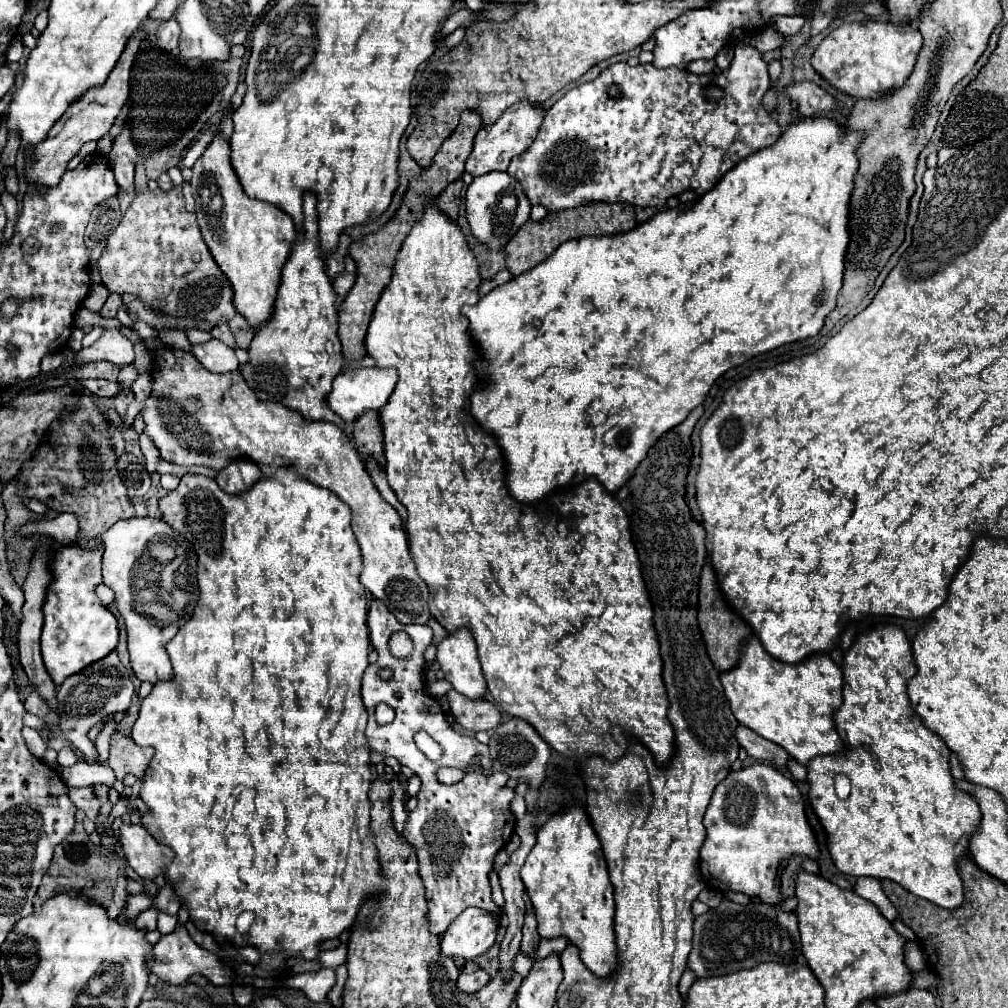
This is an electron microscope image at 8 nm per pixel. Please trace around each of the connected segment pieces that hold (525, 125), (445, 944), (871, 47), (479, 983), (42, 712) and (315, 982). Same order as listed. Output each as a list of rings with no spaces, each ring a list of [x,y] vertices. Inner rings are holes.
[[[520,101],[512,107],[508,107],[496,123],[486,125],[478,131],[478,135],[474,139],[474,149],[466,161],[466,171],[472,177],[486,175],[492,171],[506,171],[512,157],[516,157],[518,153],[524,153],[532,145],[542,119],[544,119],[544,111],[540,105],[530,105],[526,101]]]
[[[470,907],[462,911],[442,935],[440,951],[444,957],[462,957],[472,961],[494,945],[496,933],[498,919],[490,917],[490,913],[482,913],[482,909]]]
[[[852,21],[838,27],[816,47],[812,67],[840,93],[846,93],[854,99],[878,101],[906,83],[914,69],[920,47],[922,35],[912,25],[890,25],[890,21]]]
[[[480,969],[480,971],[470,973],[470,975],[460,975],[458,977],[458,989],[462,989],[464,993],[474,993],[474,991],[482,989],[488,981],[490,981],[490,975],[484,969]]]
[[[32,691],[32,693],[30,693],[30,697],[26,699],[24,707],[26,707],[26,711],[28,711],[28,713],[38,715],[38,717],[42,717],[42,719],[48,715],[48,705],[42,701],[42,697],[38,697],[38,693],[36,693],[36,691]]]
[[[320,969],[316,973],[302,973],[286,979],[286,985],[290,989],[300,989],[312,1003],[322,1003],[326,999],[326,993],[336,983],[336,971],[334,969]]]

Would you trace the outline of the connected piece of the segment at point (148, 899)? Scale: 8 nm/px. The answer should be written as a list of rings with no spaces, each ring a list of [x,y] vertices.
[[[138,893],[138,895],[130,895],[126,901],[126,921],[134,921],[142,911],[152,907],[152,895],[148,893]]]

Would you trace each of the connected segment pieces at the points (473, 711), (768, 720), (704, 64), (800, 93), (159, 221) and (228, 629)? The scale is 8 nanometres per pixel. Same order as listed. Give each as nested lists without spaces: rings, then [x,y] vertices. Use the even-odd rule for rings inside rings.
[[[450,689],[446,693],[446,697],[448,697],[448,703],[450,703],[450,713],[456,717],[456,721],[464,729],[488,731],[488,729],[494,729],[498,723],[502,723],[500,711],[490,701],[484,701],[484,699],[470,701],[468,697],[462,697],[454,689]]]
[[[750,637],[740,655],[738,667],[720,675],[726,699],[740,725],[784,747],[800,765],[818,755],[842,751],[844,741],[832,717],[842,703],[842,669],[828,655],[814,655],[802,663],[786,665],[770,657],[758,637]]]
[[[697,60],[689,63],[686,69],[694,74],[708,74],[711,73],[716,67],[715,60]]]
[[[810,81],[792,83],[790,87],[786,87],[786,95],[790,97],[790,101],[800,103],[800,115],[804,117],[810,117],[820,111],[830,111],[836,107],[834,97],[826,95],[824,89],[820,89],[816,83]]]
[[[147,190],[134,197],[124,219],[108,239],[98,267],[102,283],[110,291],[138,293],[146,305],[166,315],[192,315],[214,323],[230,321],[236,315],[230,283],[222,277],[202,241],[196,213],[186,211],[182,195],[172,197],[172,191]]]
[[[292,467],[286,469],[278,469],[278,473],[272,479],[260,479],[250,491],[242,493],[242,495],[226,495],[222,493],[222,489],[216,485],[214,479],[202,477],[202,475],[186,475],[180,479],[180,485],[176,487],[176,491],[170,491],[166,497],[160,499],[160,511],[162,511],[162,519],[172,525],[172,529],[176,529],[182,537],[186,537],[196,553],[198,553],[198,585],[200,585],[200,599],[198,605],[192,613],[192,617],[188,619],[188,623],[184,627],[180,627],[180,631],[174,635],[174,639],[166,645],[172,667],[174,667],[174,681],[168,683],[158,683],[152,687],[150,695],[142,701],[140,707],[140,715],[132,727],[132,739],[136,745],[148,745],[154,747],[154,757],[146,769],[142,787],[140,787],[140,799],[146,803],[148,811],[146,815],[142,815],[142,825],[146,829],[150,829],[150,833],[154,835],[156,841],[160,841],[162,845],[170,847],[174,851],[174,859],[170,863],[170,867],[164,867],[164,877],[168,883],[172,883],[174,895],[180,899],[180,903],[184,903],[190,911],[190,919],[194,921],[194,925],[200,931],[206,931],[210,935],[214,935],[214,939],[224,945],[230,943],[234,947],[256,947],[260,953],[284,953],[286,957],[304,957],[304,959],[318,959],[320,955],[320,943],[328,941],[328,939],[338,939],[344,931],[350,931],[356,925],[358,913],[362,909],[362,905],[370,899],[376,899],[378,895],[382,895],[384,891],[384,875],[382,875],[382,867],[378,863],[378,849],[374,845],[374,837],[370,833],[370,799],[368,799],[368,787],[372,781],[372,773],[370,773],[370,745],[366,741],[364,729],[366,729],[366,707],[362,703],[360,697],[360,679],[364,669],[368,667],[368,651],[370,651],[370,639],[368,639],[368,625],[366,625],[366,617],[368,617],[368,599],[366,599],[366,589],[360,583],[360,573],[362,573],[362,557],[360,557],[360,547],[356,543],[356,537],[352,533],[350,527],[350,507],[342,501],[338,501],[338,497],[322,487],[316,487],[314,483],[306,481],[304,477],[300,477]],[[244,911],[252,911],[254,913],[254,923],[250,925],[248,933],[238,933],[236,929],[236,917]]]

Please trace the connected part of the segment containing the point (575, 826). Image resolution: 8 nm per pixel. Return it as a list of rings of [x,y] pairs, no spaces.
[[[570,803],[564,813],[552,817],[544,827],[538,829],[538,841],[530,851],[520,877],[532,901],[538,933],[542,939],[556,939],[566,937],[570,945],[580,949],[582,963],[598,977],[606,979],[618,967],[618,947],[616,947],[616,933],[614,933],[614,887],[608,879],[608,869],[604,861],[604,853],[598,841],[598,835],[586,817],[584,809],[576,803]]]

